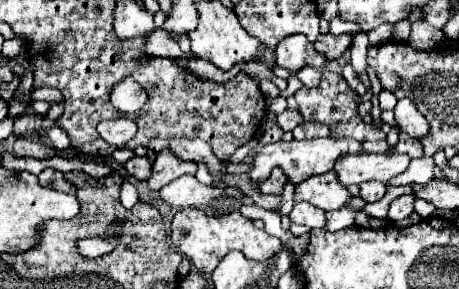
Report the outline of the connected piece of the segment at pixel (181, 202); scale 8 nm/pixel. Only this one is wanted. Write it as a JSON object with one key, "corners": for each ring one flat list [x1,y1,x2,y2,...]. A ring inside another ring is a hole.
{"corners":[[181,176,161,190,161,198,173,208,195,206,205,214,227,214,237,212,237,188,221,188,201,184,195,176]]}

